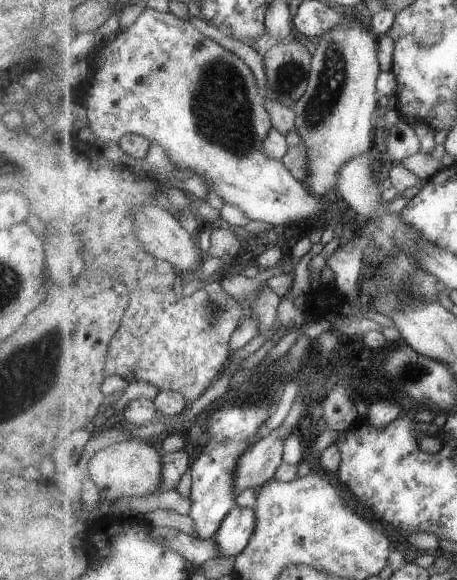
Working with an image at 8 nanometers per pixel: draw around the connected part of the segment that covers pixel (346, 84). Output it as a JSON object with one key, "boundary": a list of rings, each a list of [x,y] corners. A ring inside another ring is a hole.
{"boundary":[[[349,16],[314,42],[312,48],[312,71],[309,75],[308,89],[294,107],[294,130],[306,146],[310,160],[309,172],[302,178],[302,183],[313,196],[323,199],[331,188],[336,190],[335,186],[338,184],[343,166],[354,158],[362,157],[373,146],[373,118],[379,107],[377,82],[382,70],[378,59],[378,36]]]}

